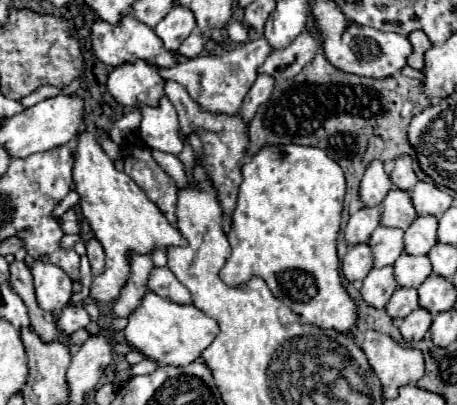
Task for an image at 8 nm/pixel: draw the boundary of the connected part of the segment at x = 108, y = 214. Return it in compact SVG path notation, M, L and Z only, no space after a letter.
M80 131L76 135L76 151L74 151L74 167L72 167L72 179L74 179L74 191L80 195L80 207L86 223L92 227L96 239L102 243L106 251L106 269L100 275L92 277L90 285L90 299L94 301L114 301L120 295L120 289L124 287L124 281L128 279L128 253L152 253L154 247L166 249L168 245L184 245L184 237L180 237L180 231L166 221L166 217L156 209L152 201L148 201L146 193L124 173L118 171L112 163L112 159L104 153L100 141L96 139L96 133L92 131Z

